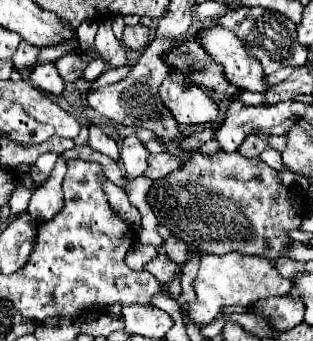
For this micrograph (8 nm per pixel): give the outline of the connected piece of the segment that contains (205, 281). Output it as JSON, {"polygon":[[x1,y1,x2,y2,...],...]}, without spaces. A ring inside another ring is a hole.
{"polygon":[[238,253,202,255,200,271,198,271,198,277,194,279,196,301,188,307,188,317,196,325,208,325,222,315,224,307,232,307,232,305,250,307,260,299,284,297,290,293,292,287,294,287,294,283,290,279,284,279,276,271,276,267,266,259,244,257]]}

